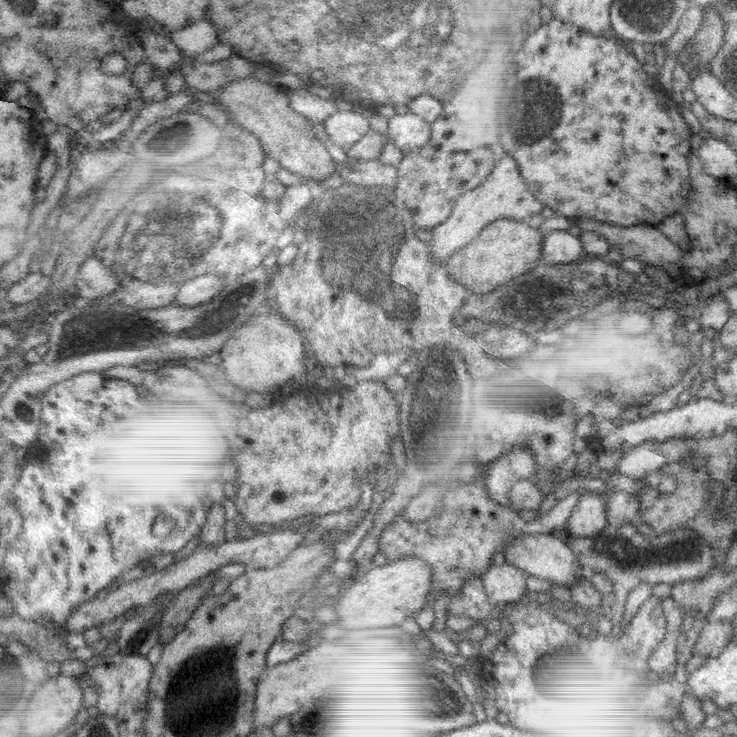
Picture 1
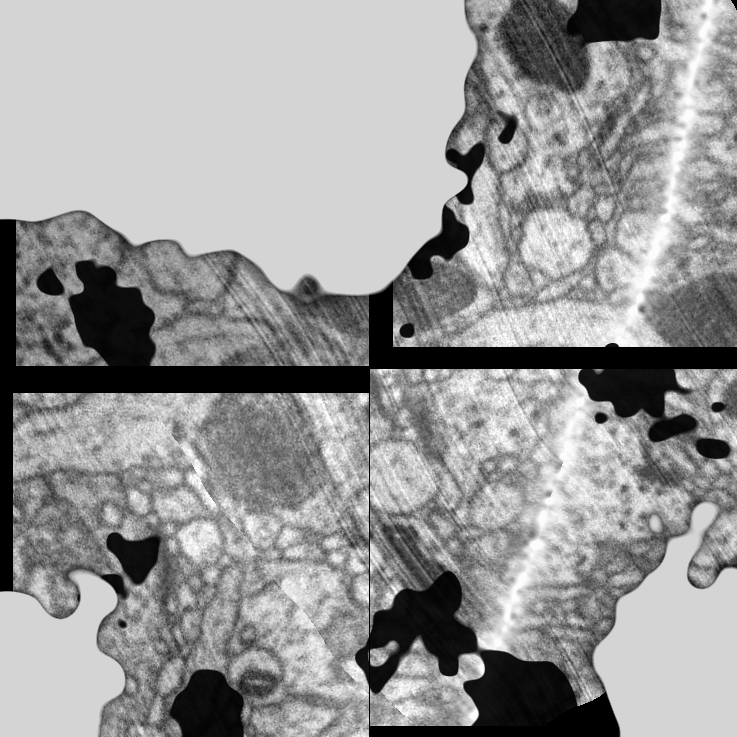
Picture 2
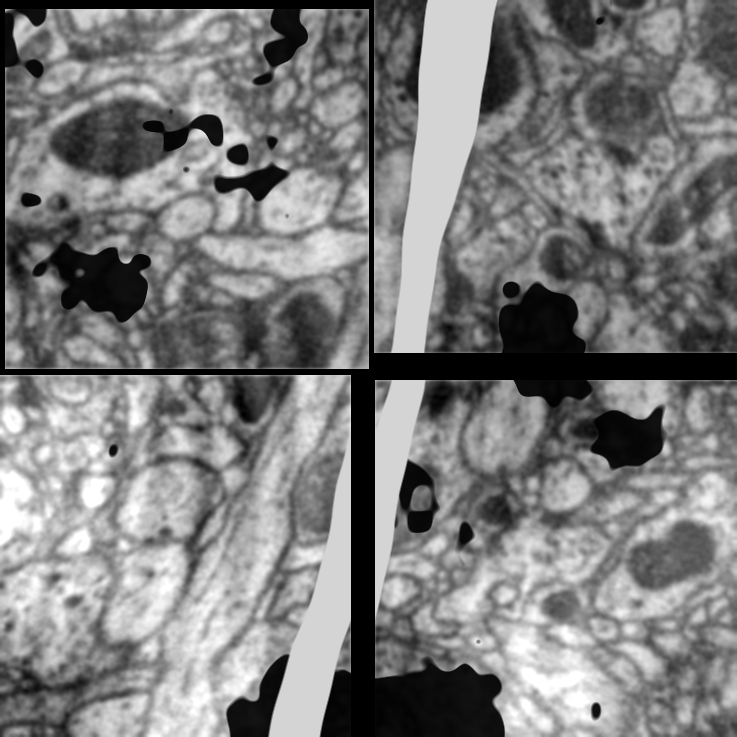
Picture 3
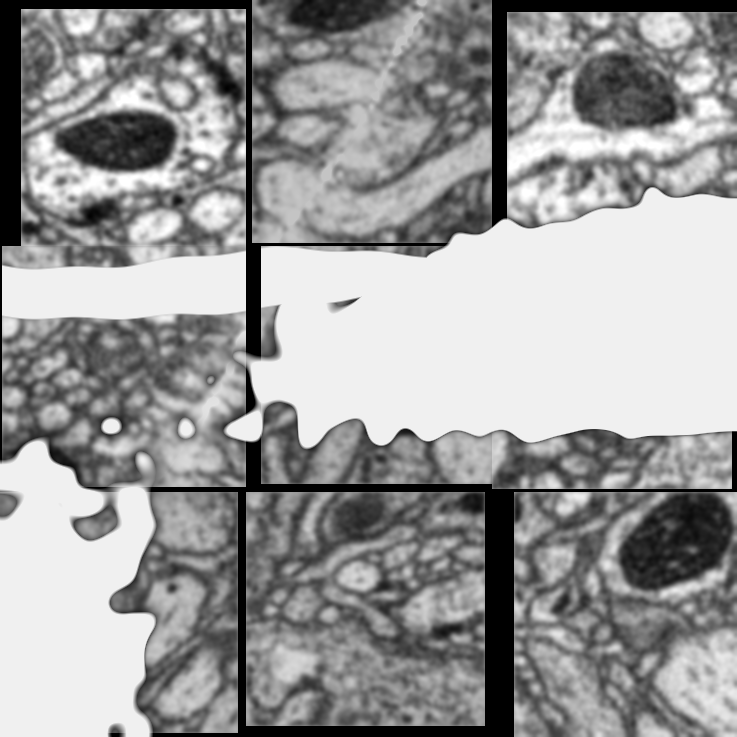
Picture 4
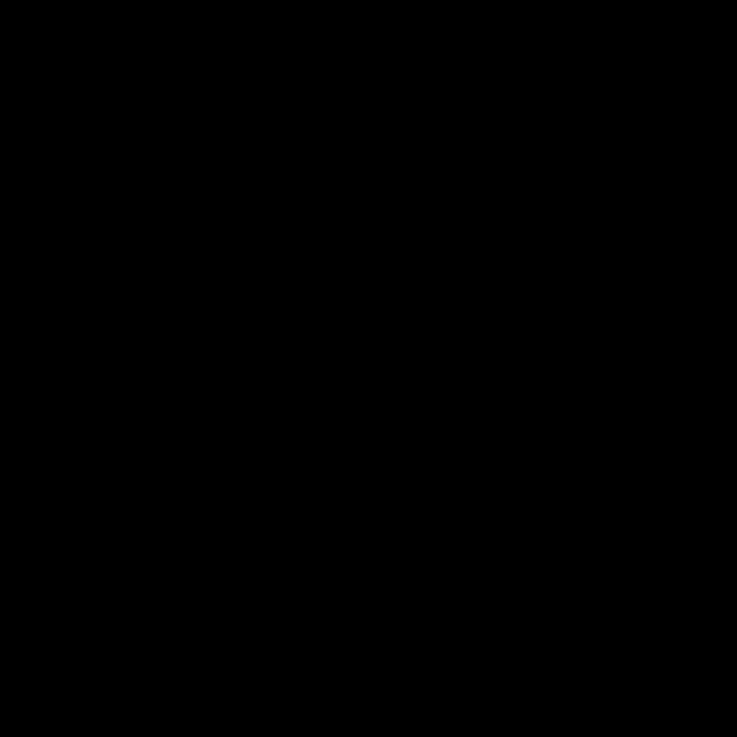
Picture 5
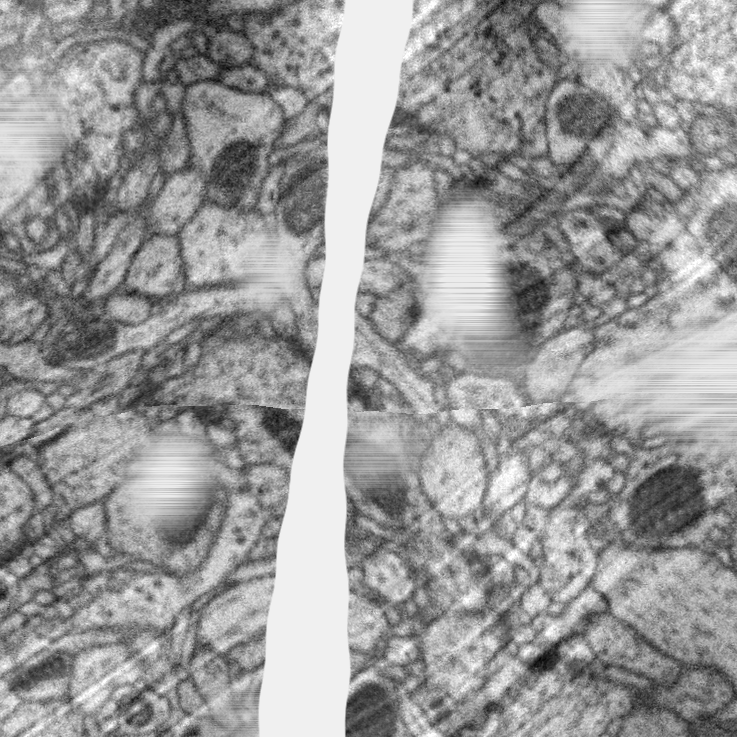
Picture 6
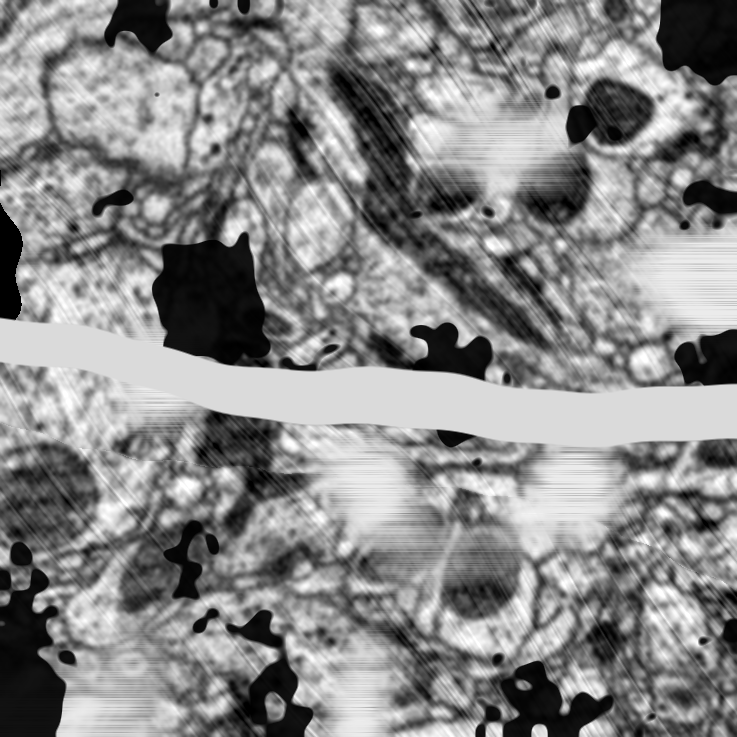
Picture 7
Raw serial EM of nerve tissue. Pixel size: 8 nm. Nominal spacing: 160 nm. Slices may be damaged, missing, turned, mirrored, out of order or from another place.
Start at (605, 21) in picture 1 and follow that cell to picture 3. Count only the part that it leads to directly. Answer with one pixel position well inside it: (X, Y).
(107, 724)

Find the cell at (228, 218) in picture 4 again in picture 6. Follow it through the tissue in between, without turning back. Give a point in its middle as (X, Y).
(155, 270)

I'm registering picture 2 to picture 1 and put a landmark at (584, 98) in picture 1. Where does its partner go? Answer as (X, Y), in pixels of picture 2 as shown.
(32, 305)

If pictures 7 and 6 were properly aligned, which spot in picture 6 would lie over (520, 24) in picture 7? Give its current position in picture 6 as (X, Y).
(237, 683)

